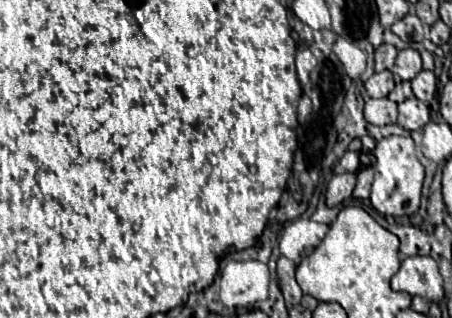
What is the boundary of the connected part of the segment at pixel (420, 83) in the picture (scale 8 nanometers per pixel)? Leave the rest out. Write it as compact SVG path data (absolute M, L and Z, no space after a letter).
M420 71L414 79L412 79L412 91L414 95L424 101L430 103L436 97L436 77L432 71Z

